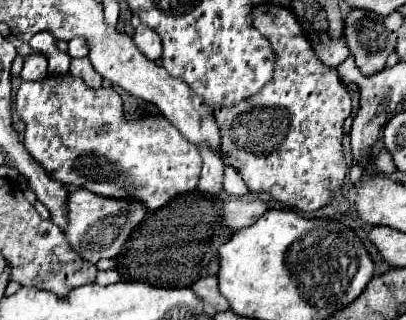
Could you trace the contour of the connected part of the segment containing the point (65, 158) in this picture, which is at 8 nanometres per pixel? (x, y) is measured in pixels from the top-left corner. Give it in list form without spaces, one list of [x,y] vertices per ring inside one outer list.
[[[50,75],[42,81],[24,81],[16,93],[16,111],[26,125],[24,145],[46,173],[64,185],[76,185],[110,199],[142,201],[146,211],[164,207],[170,199],[196,189],[202,169],[198,147],[188,143],[182,133],[162,115],[142,115],[128,119],[122,97],[114,89],[90,89],[82,77]]]

